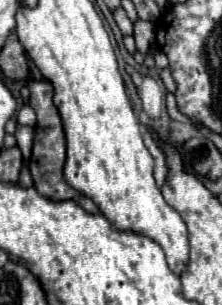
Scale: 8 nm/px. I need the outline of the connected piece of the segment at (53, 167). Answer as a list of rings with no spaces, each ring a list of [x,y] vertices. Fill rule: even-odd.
[[[30,82],[28,88],[30,88],[30,106],[34,108],[34,112],[38,116],[38,124],[36,124],[36,132],[34,132],[34,148],[32,148],[32,158],[30,158],[30,174],[32,174],[36,190],[40,190],[40,194],[44,194],[44,198],[52,198],[54,202],[72,198],[78,206],[88,210],[88,214],[96,214],[98,206],[90,198],[86,198],[80,192],[76,192],[74,188],[70,188],[62,178],[62,168],[64,168],[64,160],[66,160],[66,136],[64,136],[60,114],[52,102],[52,96],[54,96],[52,84],[50,82]]]

